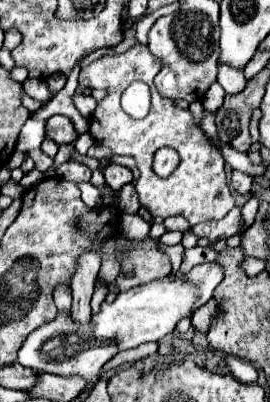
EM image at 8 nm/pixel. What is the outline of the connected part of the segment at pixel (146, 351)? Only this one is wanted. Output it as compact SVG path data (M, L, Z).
M148 342L141 344L140 346L118 353L112 359L110 359L102 368L101 376L109 371L115 369L125 363L134 363L141 360L151 354L156 353L158 350L157 342Z

